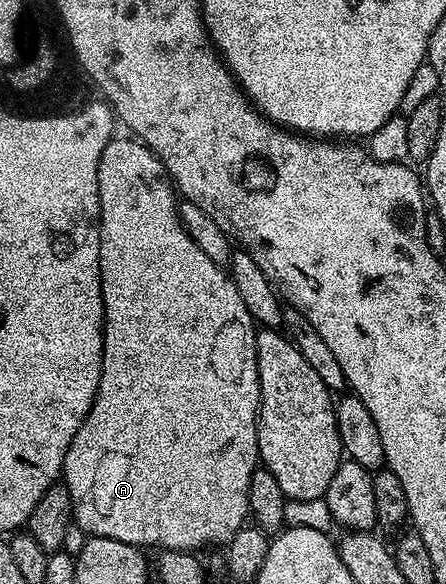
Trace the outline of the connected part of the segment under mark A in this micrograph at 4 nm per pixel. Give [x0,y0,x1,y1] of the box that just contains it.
[61,138,260,553]

